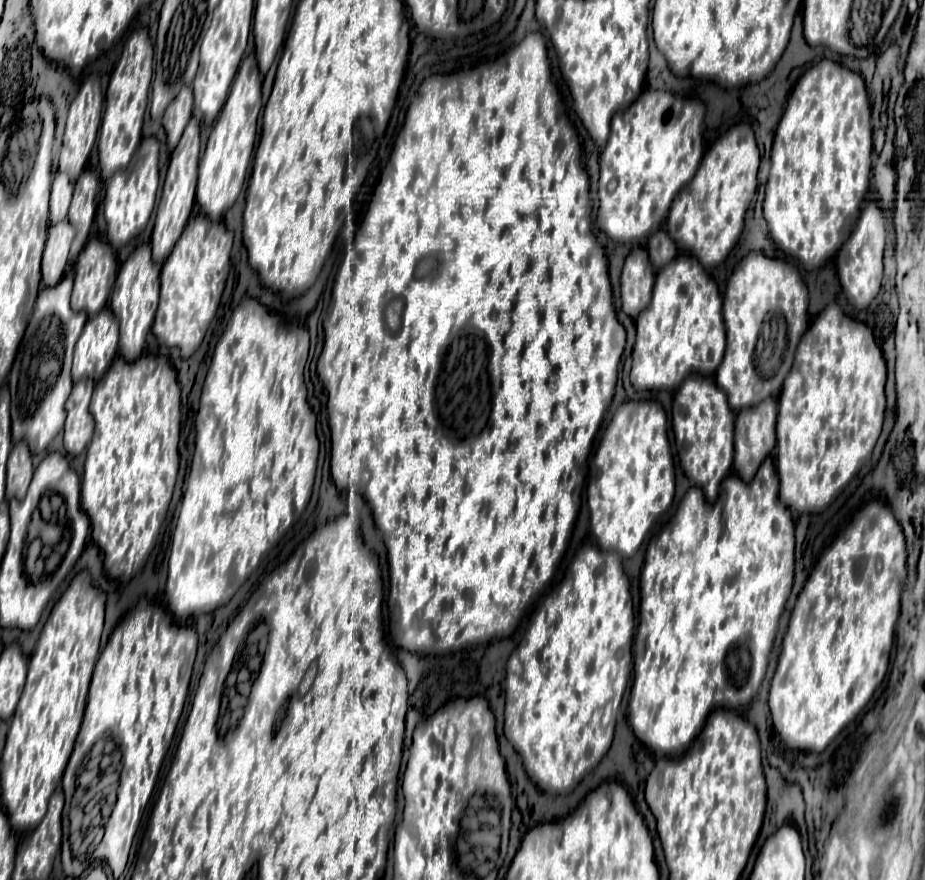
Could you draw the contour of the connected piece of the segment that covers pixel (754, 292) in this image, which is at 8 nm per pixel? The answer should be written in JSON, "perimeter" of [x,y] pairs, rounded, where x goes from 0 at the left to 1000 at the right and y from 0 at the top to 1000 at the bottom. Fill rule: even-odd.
{"perimeter":[[[822,288],[806,290],[787,319],[783,335],[783,367],[787,392],[783,410],[774,424],[774,438],[785,447],[789,465],[798,469],[824,458],[828,451],[841,451],[850,426],[856,419],[863,388],[876,369],[874,328],[863,306]],[[835,372],[839,372],[837,385]]]}

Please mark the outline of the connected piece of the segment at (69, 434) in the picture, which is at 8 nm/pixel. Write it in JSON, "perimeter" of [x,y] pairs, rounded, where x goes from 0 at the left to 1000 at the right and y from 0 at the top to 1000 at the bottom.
{"perimeter":[[[84,433],[71,458],[71,483],[69,483],[69,510],[82,519],[95,506],[102,492],[102,476],[97,469],[97,453],[102,447],[102,433]]]}

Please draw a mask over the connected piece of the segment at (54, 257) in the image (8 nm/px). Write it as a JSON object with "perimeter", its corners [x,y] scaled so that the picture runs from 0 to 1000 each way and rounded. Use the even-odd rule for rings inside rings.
{"perimeter":[[[74,251],[54,256],[52,274],[45,292],[45,322],[50,326],[61,324],[74,303],[74,285],[80,269],[80,258]]]}

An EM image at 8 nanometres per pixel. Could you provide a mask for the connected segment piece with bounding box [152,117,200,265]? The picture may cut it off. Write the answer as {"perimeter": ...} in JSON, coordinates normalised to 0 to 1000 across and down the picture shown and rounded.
{"perimeter":[[[208,133],[192,167],[184,176],[184,190],[177,206],[173,233],[169,240],[169,253],[164,263],[164,292],[166,299],[175,301],[179,292],[186,288],[190,274],[195,272],[197,263],[203,256],[203,249],[210,238],[210,224],[212,224],[212,208],[214,208],[214,183],[216,183],[216,149],[214,149],[214,135]]]}

